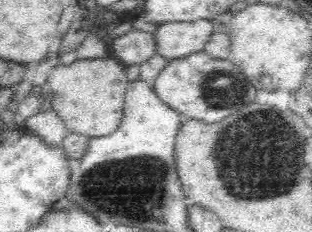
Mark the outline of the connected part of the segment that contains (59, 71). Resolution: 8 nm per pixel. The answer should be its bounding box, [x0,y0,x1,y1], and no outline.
[47,58,130,138]

